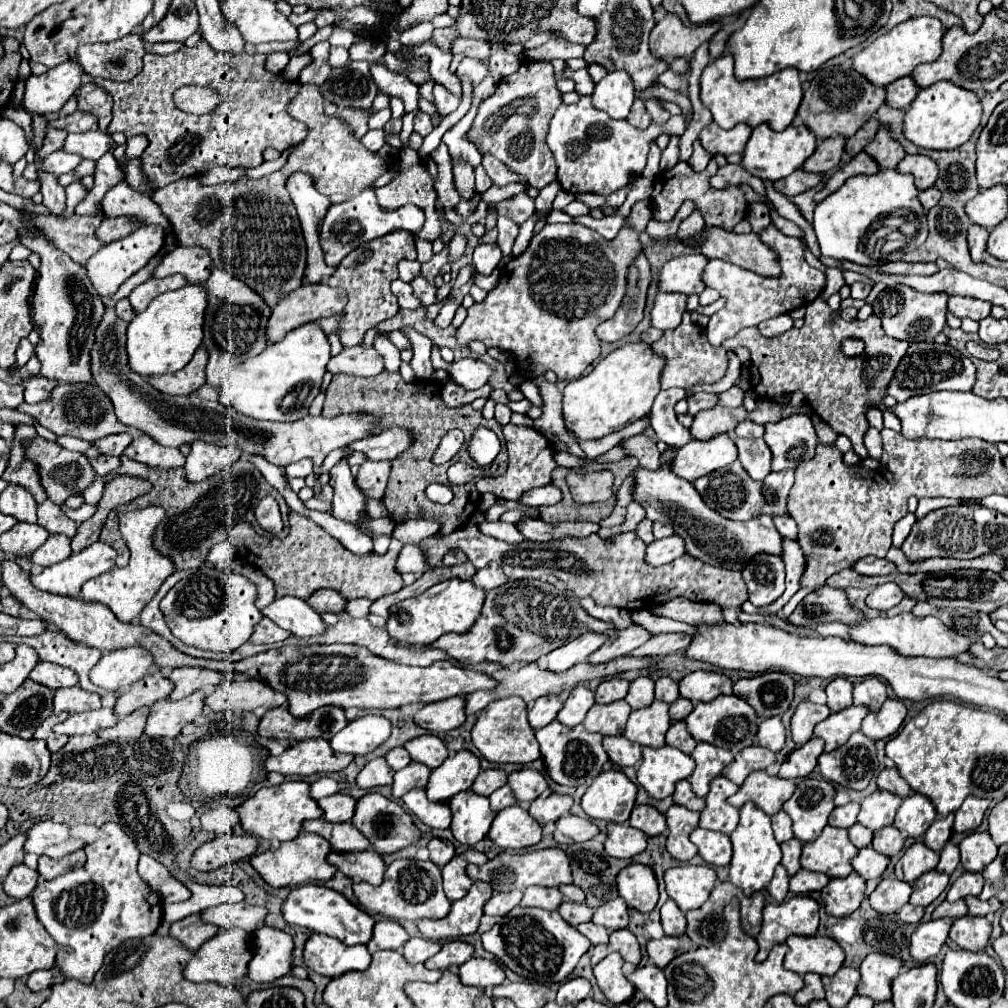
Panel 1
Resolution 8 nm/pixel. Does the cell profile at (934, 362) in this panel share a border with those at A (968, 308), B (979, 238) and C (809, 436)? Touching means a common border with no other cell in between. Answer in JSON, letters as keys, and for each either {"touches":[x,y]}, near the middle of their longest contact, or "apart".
{"A":"apart","B":"apart","C":"apart"}

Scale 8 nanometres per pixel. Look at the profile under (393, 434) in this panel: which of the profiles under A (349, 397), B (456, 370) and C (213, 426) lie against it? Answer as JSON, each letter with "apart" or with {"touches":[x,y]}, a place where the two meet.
{"A":{"touches":[399,427]},"B":"apart","C":{"touches":[358,439]}}

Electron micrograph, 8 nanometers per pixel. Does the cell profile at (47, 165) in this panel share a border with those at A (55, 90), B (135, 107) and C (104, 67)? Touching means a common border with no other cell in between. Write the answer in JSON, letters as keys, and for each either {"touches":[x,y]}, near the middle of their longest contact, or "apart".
{"A":"apart","B":"apart","C":"apart"}

